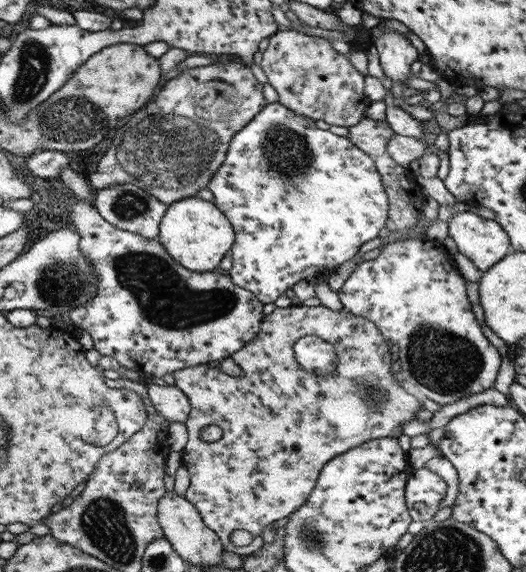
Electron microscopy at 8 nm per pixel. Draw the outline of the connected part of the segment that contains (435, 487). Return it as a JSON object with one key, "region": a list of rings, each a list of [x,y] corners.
{"region":[[[425,467],[412,469],[404,487],[404,500],[411,520],[427,522],[444,498],[444,480]]]}

